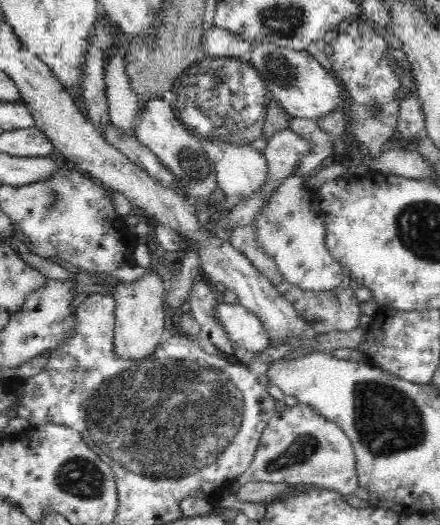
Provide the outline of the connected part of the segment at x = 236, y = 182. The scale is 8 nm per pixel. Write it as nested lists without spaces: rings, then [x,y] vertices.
[[[222,139],[201,140],[203,149],[207,151],[209,158],[213,161],[216,170],[216,181],[223,190],[226,198],[229,196],[239,196],[242,201],[251,198],[255,192],[263,188],[269,180],[269,165],[263,151],[253,149],[249,145],[239,146],[223,142]]]

